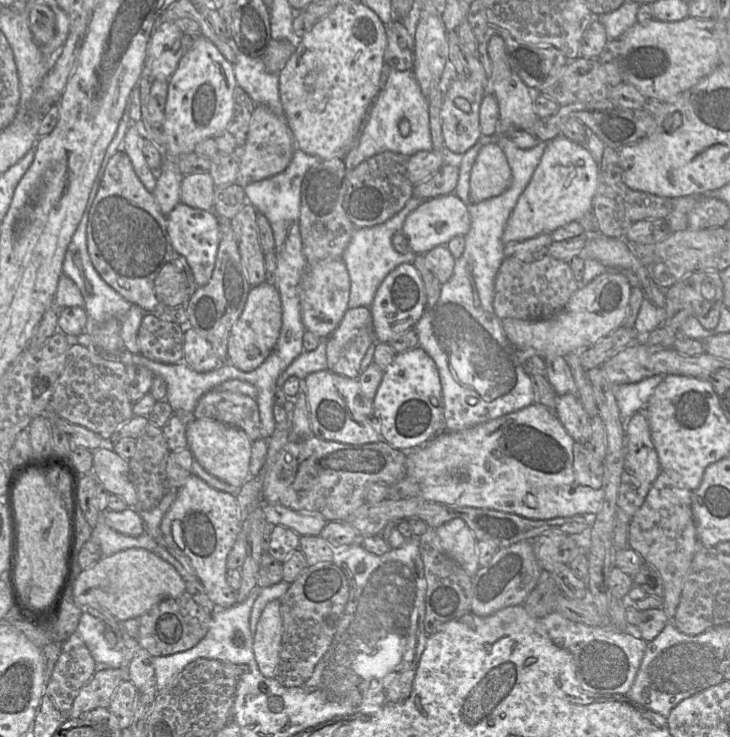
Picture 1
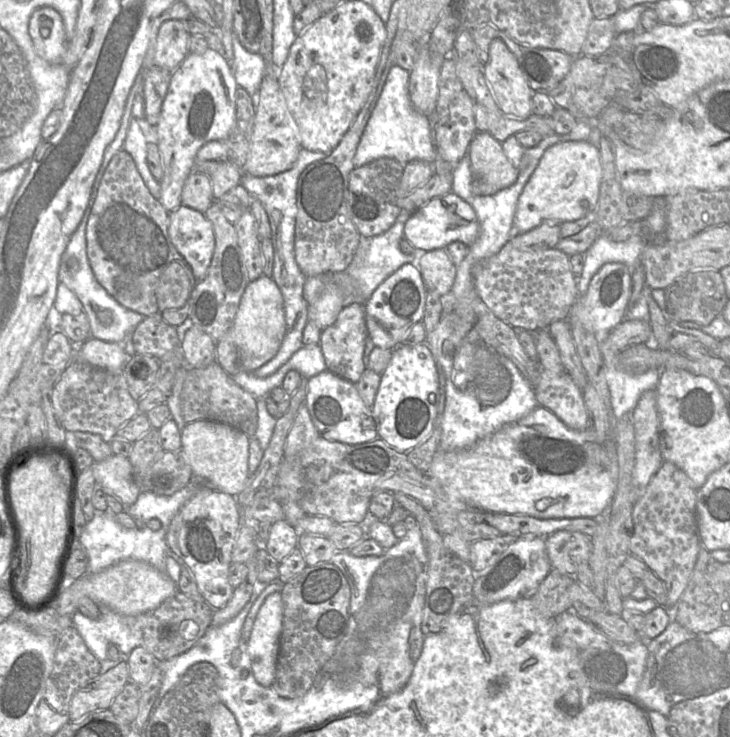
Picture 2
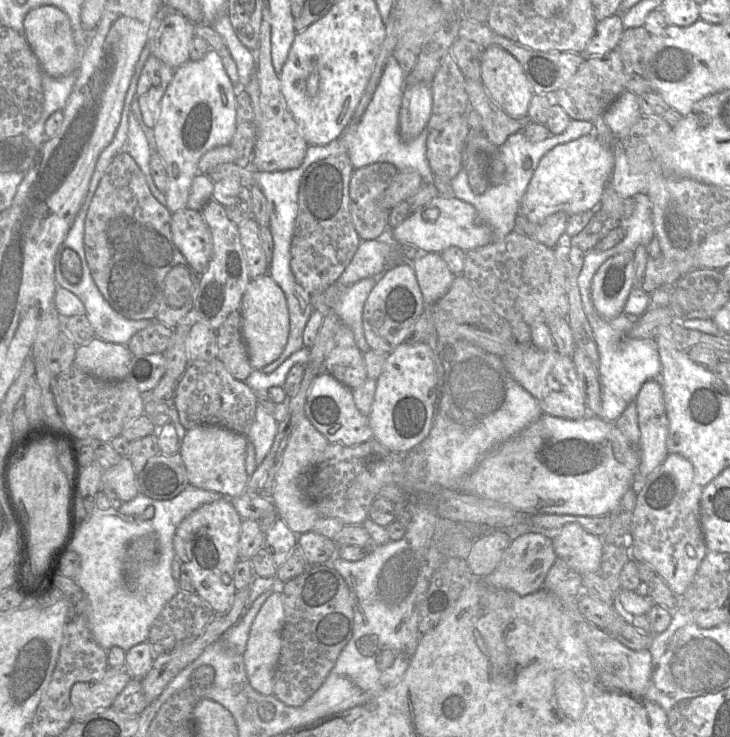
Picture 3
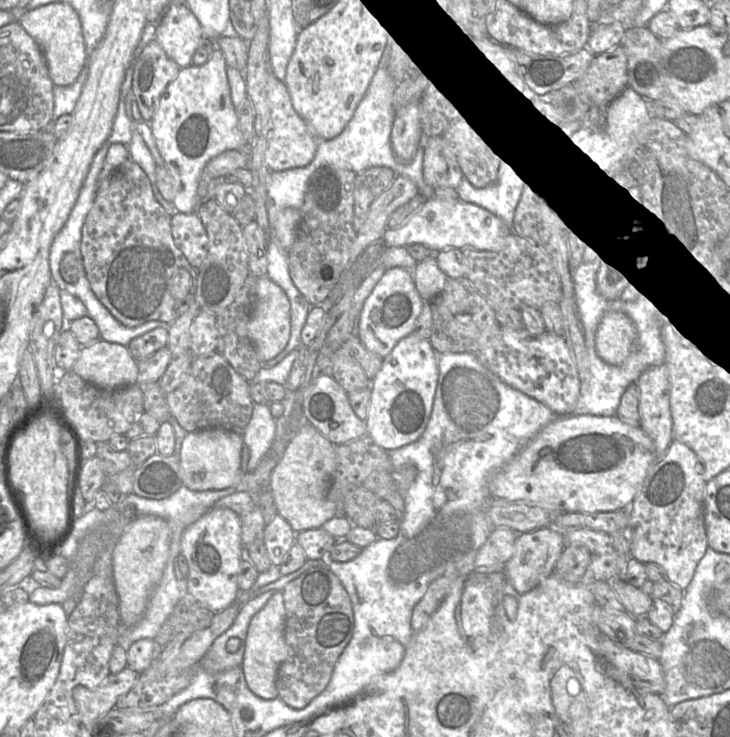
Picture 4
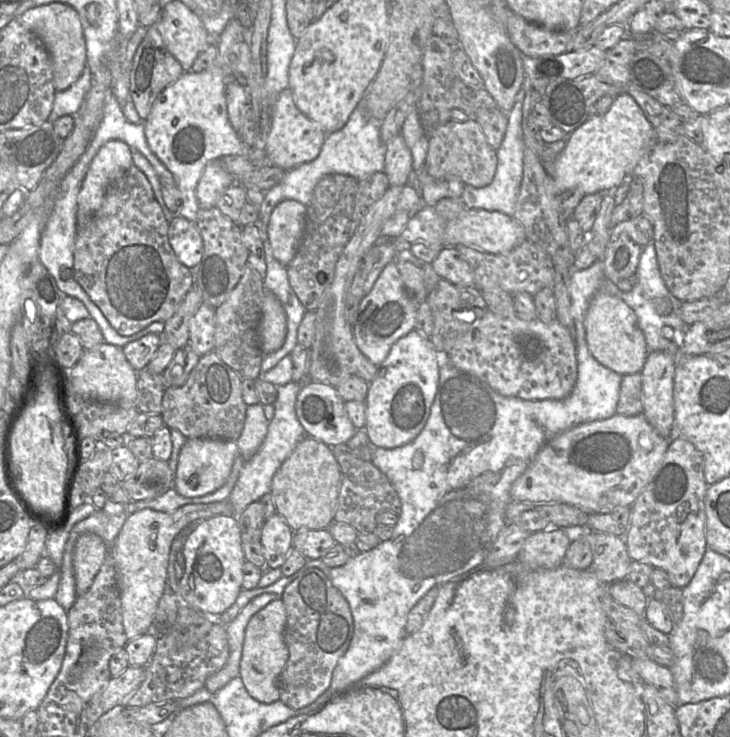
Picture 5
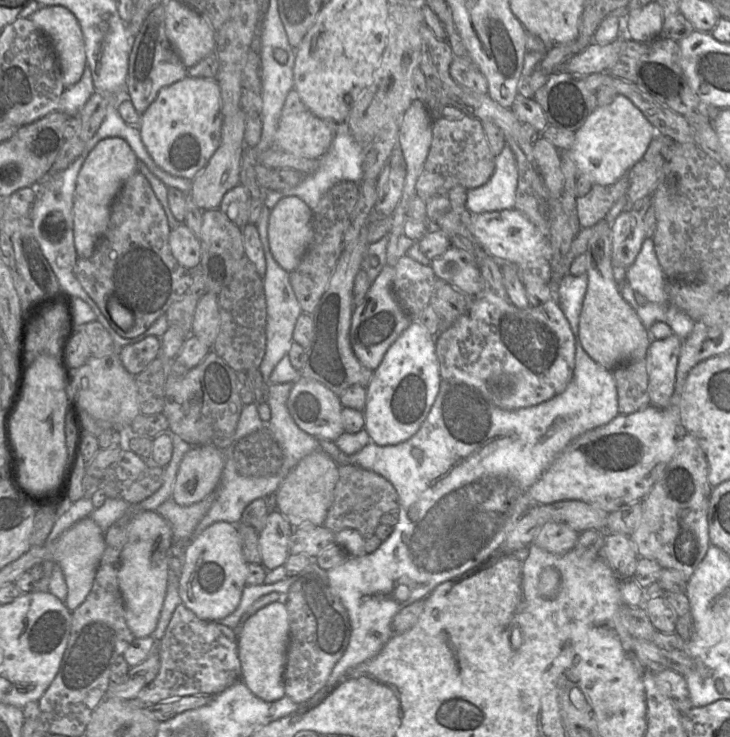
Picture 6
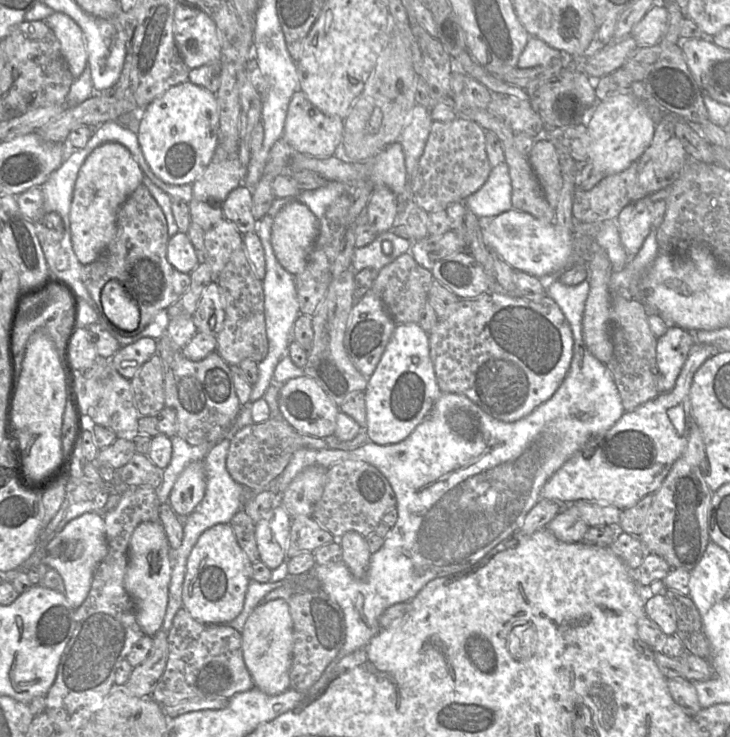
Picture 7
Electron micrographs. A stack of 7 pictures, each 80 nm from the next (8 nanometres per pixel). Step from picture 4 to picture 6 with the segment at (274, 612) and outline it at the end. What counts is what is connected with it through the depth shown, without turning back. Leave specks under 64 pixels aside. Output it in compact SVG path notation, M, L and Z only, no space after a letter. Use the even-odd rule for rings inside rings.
M276 601L258 610L242 625L238 636L241 680L258 698L272 702L285 696L283 672L289 639L289 619L285 602Z

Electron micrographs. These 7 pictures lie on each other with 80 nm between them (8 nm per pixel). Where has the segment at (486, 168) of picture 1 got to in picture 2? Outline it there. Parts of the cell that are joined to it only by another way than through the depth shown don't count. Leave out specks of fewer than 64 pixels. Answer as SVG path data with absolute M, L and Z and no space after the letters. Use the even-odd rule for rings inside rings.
M477 131L467 155L471 162L472 181L479 195L492 195L511 186L518 172L512 166L501 143L487 131Z

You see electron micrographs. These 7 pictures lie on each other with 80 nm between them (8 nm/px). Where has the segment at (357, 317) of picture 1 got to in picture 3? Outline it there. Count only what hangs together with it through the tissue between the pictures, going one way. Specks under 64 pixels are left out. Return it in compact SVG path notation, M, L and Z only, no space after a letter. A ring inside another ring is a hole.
M340 325L335 343L324 362L324 370L350 390L361 386L368 378L363 359L353 332Z

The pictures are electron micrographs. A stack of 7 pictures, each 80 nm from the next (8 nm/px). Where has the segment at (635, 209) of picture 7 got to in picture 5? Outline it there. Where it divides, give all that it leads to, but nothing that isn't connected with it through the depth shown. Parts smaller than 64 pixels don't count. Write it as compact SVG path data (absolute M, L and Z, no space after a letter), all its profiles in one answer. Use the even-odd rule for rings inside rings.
M625 221L613 226L603 259L605 278L616 284L634 275L642 249L637 221Z

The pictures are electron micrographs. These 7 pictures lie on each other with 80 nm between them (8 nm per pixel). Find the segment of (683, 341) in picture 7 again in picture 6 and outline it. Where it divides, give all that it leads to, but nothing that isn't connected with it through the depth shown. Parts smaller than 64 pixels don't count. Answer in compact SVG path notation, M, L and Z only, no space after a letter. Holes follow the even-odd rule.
M676 334L652 340L646 355L650 405L666 408L676 382L676 371L683 340Z

